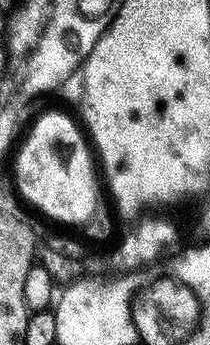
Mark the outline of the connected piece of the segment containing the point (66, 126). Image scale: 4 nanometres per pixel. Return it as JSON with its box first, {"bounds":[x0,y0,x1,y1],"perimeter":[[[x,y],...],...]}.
{"bounds":[16,110,102,224],"perimeter":[[[52,110],[49,114],[44,114],[32,127],[23,135],[22,141],[19,143],[16,154],[16,186],[19,197],[25,203],[29,202],[36,210],[41,210],[48,218],[53,218],[57,224],[63,224],[68,218],[76,218],[82,224],[86,220],[90,220],[90,216],[101,205],[100,190],[102,194],[102,186],[98,181],[98,166],[94,161],[93,151],[90,149],[90,142],[82,133],[81,127],[68,114],[63,114],[60,110]]]}

